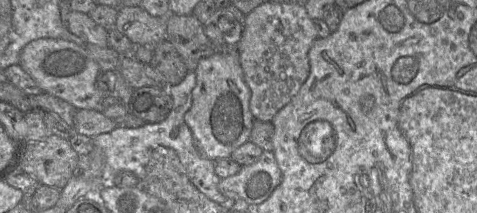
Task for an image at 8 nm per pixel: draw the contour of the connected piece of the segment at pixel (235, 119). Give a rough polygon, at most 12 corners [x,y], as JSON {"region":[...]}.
{"region":[[237,50],[199,60],[184,116],[213,161],[250,141]]}

